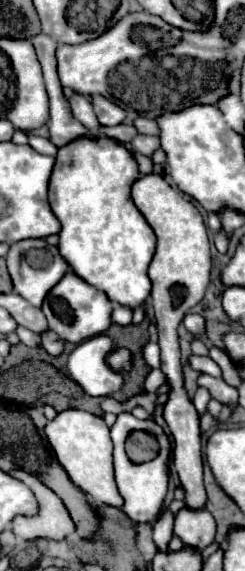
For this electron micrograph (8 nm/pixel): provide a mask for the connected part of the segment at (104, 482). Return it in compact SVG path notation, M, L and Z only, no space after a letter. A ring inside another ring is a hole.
M68 408L64 412L58 412L54 420L46 422L44 434L48 438L48 444L52 446L60 466L64 466L70 480L88 494L94 502L110 504L110 506L122 506L122 496L118 494L116 482L114 482L114 468L112 468L112 440L110 440L110 428L104 424L100 416L94 416L84 410Z

